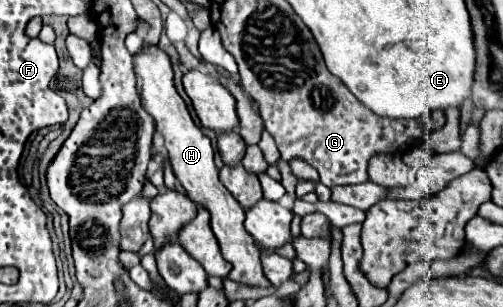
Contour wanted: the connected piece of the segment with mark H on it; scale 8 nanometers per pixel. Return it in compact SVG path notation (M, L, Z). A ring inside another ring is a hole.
M144 44L134 54L134 72L138 80L136 86L138 86L138 96L142 100L142 106L154 118L156 132L164 136L168 162L178 182L184 186L188 198L196 202L198 206L204 206L212 216L212 230L218 238L222 256L234 266L228 278L246 286L268 288L270 280L264 276L264 270L260 264L260 248L256 246L254 238L246 234L246 228L244 228L244 210L218 180L218 168L214 164L214 150L212 150L210 138L194 124L194 120L190 118L186 110L184 100L176 92L170 56L158 44Z

